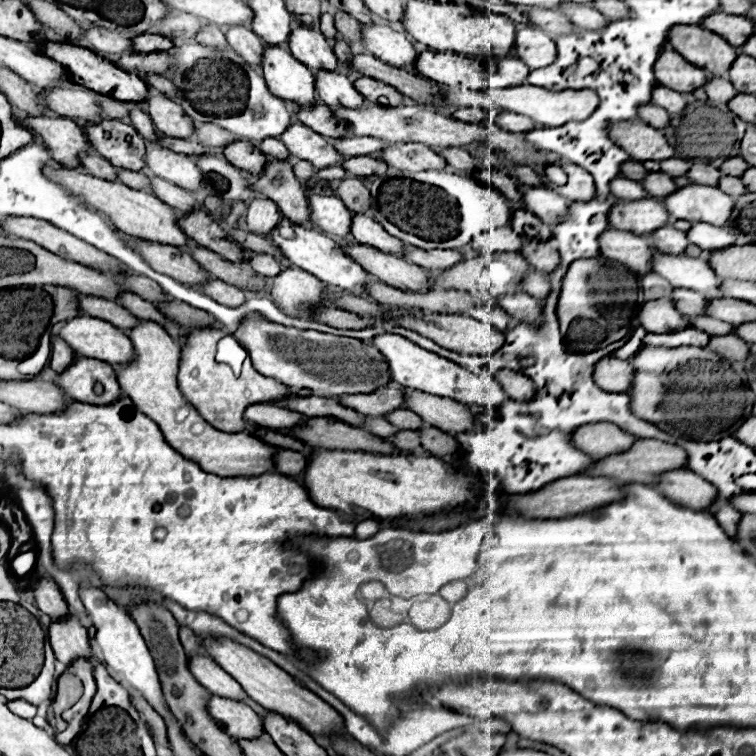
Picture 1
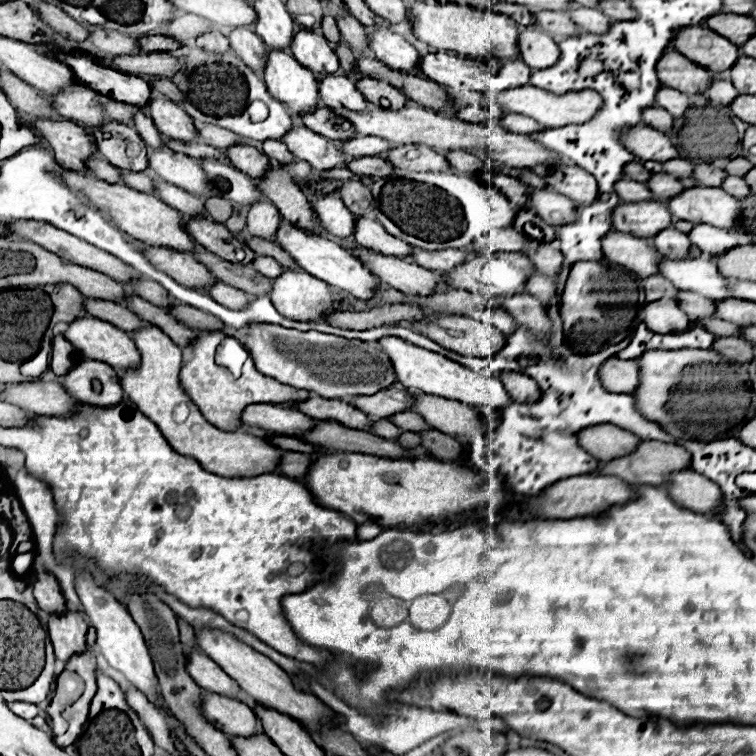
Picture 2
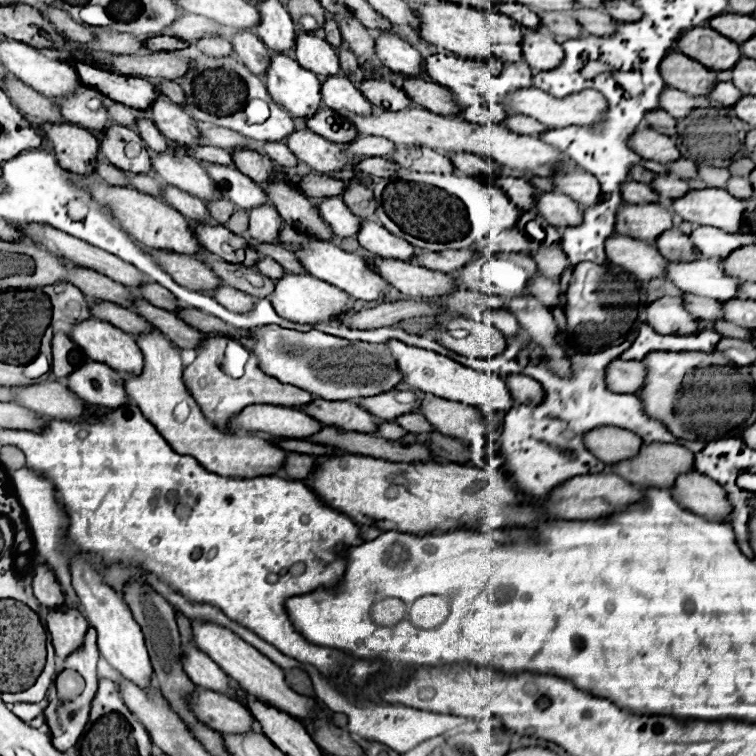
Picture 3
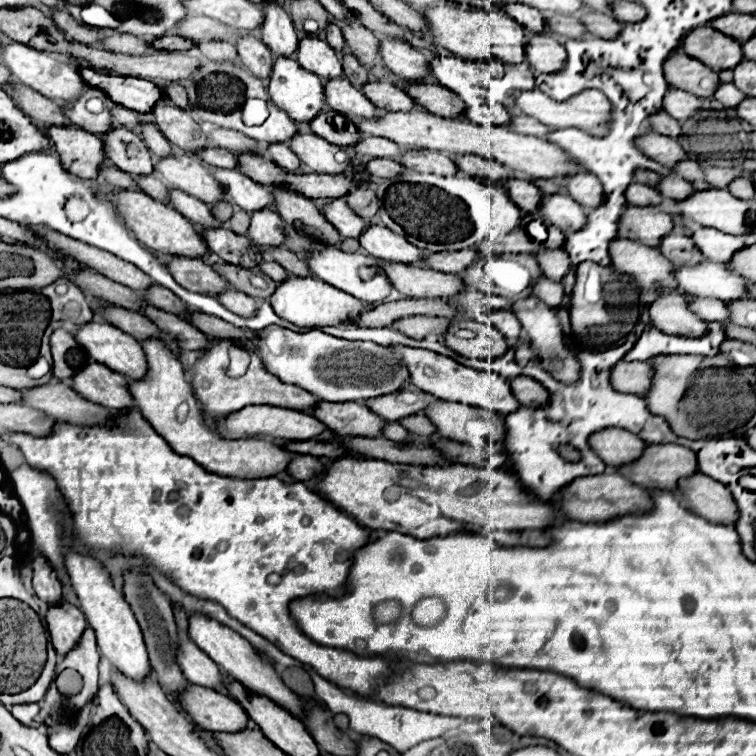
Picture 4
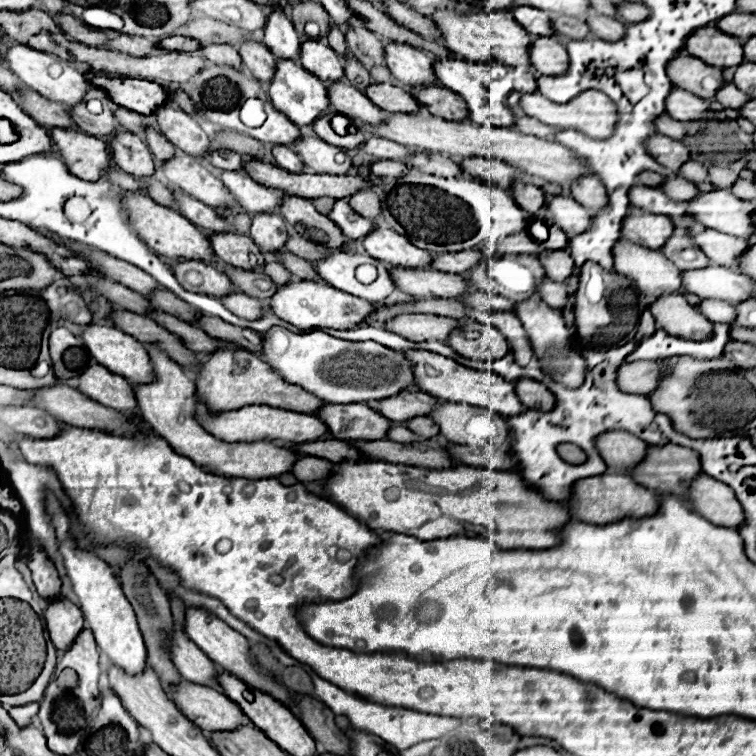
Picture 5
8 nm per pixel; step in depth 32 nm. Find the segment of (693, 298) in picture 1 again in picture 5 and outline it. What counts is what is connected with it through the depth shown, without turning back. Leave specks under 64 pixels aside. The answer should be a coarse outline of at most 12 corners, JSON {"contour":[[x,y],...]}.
{"contour":[[700,300],[694,304],[710,322],[732,324],[734,304],[726,300]]}

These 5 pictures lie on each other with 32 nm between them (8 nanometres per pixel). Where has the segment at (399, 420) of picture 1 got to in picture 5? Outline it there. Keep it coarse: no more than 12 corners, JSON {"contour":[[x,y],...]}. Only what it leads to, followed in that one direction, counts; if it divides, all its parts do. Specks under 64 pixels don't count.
{"contour":[[416,416],[404,422],[408,430],[422,438],[438,434],[438,426],[428,416]]}

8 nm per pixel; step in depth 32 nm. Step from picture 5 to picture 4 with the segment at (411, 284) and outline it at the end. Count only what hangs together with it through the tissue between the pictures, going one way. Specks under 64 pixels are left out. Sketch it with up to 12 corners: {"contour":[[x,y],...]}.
{"contour":[[380,262],[408,298],[450,298],[462,290],[454,274],[402,262]]}

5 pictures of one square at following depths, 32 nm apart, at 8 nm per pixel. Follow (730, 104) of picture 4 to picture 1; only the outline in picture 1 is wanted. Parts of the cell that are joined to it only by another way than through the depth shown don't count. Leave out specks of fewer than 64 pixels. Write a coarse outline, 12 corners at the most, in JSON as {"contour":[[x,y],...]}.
{"contour":[[712,78],[704,86],[708,100],[728,102],[736,94],[724,78]]}

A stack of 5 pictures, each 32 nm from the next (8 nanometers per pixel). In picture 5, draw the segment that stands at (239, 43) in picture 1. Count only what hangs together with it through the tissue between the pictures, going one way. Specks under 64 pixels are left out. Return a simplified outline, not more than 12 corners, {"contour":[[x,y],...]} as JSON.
{"contour":[[248,38],[238,46],[242,64],[260,82],[274,74],[274,54]]}

